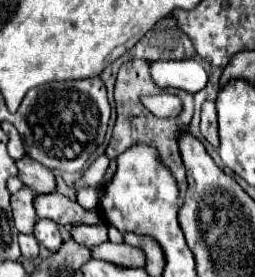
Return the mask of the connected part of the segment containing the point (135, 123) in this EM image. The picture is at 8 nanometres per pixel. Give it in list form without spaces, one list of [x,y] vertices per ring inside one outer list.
[[[135,59],[127,65],[123,65],[119,69],[119,75],[117,75],[117,83],[115,83],[115,103],[117,103],[117,123],[113,127],[113,137],[105,149],[105,155],[113,161],[119,153],[127,151],[129,147],[133,145],[151,145],[157,149],[159,153],[159,159],[161,163],[173,173],[175,181],[177,181],[177,187],[179,187],[179,193],[183,195],[185,189],[187,189],[187,179],[185,179],[185,167],[181,163],[181,157],[179,157],[179,147],[177,147],[177,131],[179,129],[187,129],[189,121],[191,121],[191,115],[193,115],[193,95],[189,95],[187,91],[173,91],[169,89],[169,93],[177,95],[181,101],[183,101],[183,109],[179,113],[179,117],[171,117],[171,119],[159,119],[155,117],[151,111],[145,109],[145,105],[141,103],[141,95],[145,93],[151,93],[151,91],[165,91],[161,87],[157,87],[153,81],[151,81],[151,75],[149,75],[149,61],[143,61],[143,59]]]

